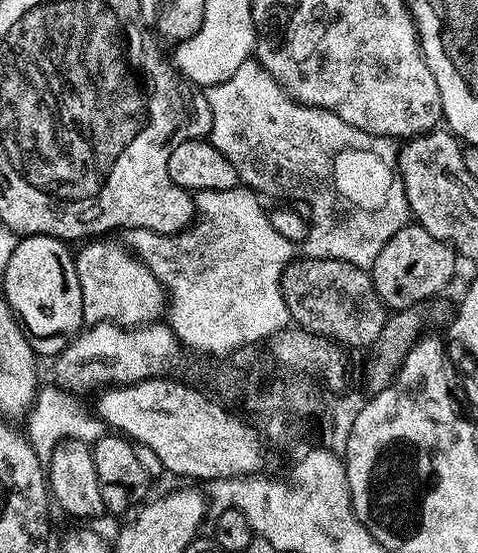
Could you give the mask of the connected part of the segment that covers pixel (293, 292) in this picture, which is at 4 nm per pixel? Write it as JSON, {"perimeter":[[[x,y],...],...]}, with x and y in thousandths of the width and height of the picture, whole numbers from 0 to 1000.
{"perimeter":[[[642,463],[630,468],[630,474],[605,474],[586,508],[586,524],[594,530],[594,548],[611,582],[644,604],[688,611],[730,635],[759,635],[778,626],[808,586],[814,562],[782,521],[776,494],[764,483],[715,470]]]}

